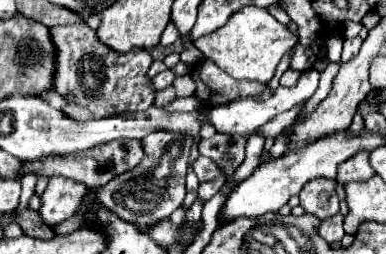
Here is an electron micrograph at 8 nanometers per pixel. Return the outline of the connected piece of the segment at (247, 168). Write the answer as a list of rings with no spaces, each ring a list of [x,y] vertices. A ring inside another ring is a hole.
[[[254,131],[248,136],[248,141],[245,149],[245,159],[238,169],[233,173],[231,179],[227,179],[225,186],[232,187],[249,177],[253,171],[261,164],[261,153],[265,143],[264,137]],[[240,179],[240,180],[235,180]]]

